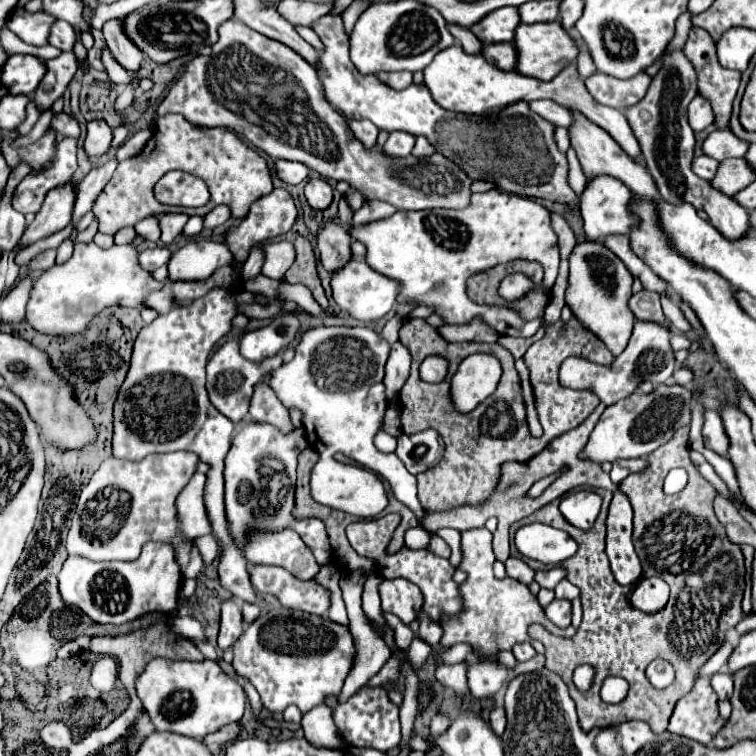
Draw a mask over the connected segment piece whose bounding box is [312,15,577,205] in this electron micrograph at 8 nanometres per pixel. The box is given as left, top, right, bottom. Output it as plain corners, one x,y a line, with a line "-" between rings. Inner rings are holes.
324,15
312,25
312,29
326,47
320,53
320,65
324,65
326,73
318,73
326,91
326,99
346,119
368,119
378,129
388,133
406,131
414,137
422,135
430,141
436,153
442,153
452,163
460,165
470,179
490,181
500,191
550,199
562,205
577,200
567,182
566,155
556,149
552,137
554,125
532,113
526,101
512,103
492,115
452,113
436,105
424,85
412,83
408,89
396,93
394,89
388,89
388,85
380,83
378,77
364,77
358,73
348,55
348,37
344,33
340,15

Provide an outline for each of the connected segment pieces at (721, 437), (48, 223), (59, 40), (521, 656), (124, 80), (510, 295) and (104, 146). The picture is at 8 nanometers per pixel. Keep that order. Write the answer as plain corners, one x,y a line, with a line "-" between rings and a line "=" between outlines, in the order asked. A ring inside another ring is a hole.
704,411
704,427
702,427
702,437
704,437
704,445
712,451
716,451
718,455
726,455
728,453
728,435
724,433
722,427
722,419
716,411
=
64,185
64,189
52,189
52,193
48,193
42,209
36,213
36,219
26,227
22,239
16,245
16,251
22,251
26,247
30,247
32,243
62,231
70,219
72,219
72,207
74,207
74,187
72,185
=
56,21
48,41
50,41
50,45
58,47
60,51
72,51
74,43
76,43
76,33
74,33
72,25
68,25
64,21
=
518,643
513,647
512,652
517,661
528,661
536,655
536,651
530,643
=
106,47
102,49
102,63
104,63
104,71
110,77
110,81
120,83
120,85
128,85
132,81
130,73
122,65
114,63
114,57
112,57
112,53
=
512,273
512,275
508,275
508,277
502,279
502,283
498,287
498,295
504,301
512,303
512,301
520,301
522,297
526,297
528,291
532,291
532,289
534,289
534,283
526,275
=
90,121
84,139
84,153
88,157
104,155
110,149
110,141
112,141
112,129
104,121

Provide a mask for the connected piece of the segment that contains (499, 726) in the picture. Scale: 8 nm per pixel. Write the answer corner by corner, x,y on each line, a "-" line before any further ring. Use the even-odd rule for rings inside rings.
494,707
492,713
490,713
490,725
492,729
502,735
504,733
504,727
506,727
506,715
504,715
504,707

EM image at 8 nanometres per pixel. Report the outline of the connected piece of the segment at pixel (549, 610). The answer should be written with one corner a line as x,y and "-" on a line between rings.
554,599
546,609
546,617
556,627
568,627
570,625
570,603
564,599

